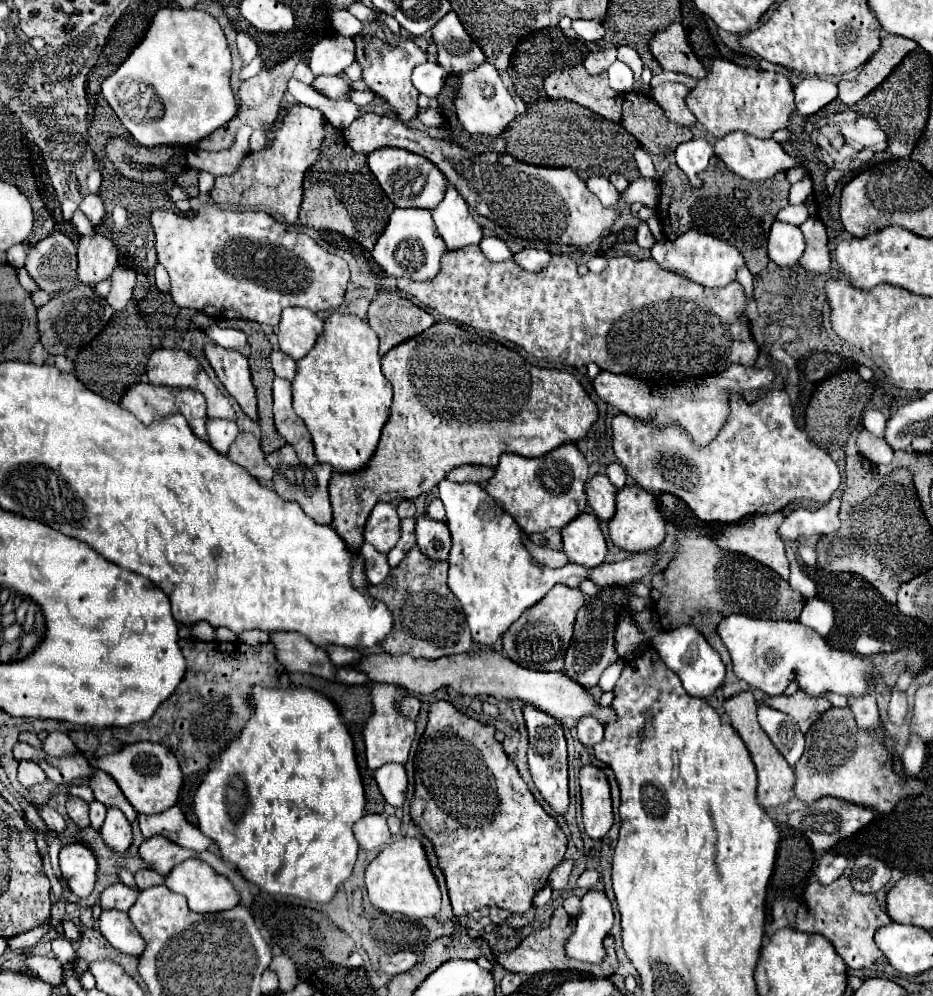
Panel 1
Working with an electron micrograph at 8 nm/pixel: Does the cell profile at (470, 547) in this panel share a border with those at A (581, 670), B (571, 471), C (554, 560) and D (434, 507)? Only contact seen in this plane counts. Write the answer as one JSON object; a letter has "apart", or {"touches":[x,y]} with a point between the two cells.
{"A":{"touches":[610,585]},"B":{"touches":[503,508]},"C":{"touches":[535,559]},"D":{"touches":[443,507]}}

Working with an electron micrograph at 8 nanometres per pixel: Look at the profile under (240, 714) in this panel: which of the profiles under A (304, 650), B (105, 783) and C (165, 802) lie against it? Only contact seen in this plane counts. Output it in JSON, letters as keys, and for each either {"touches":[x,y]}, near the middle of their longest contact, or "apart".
{"A":{"touches":[275,656]},"B":"apart","C":{"touches":[161,745]}}

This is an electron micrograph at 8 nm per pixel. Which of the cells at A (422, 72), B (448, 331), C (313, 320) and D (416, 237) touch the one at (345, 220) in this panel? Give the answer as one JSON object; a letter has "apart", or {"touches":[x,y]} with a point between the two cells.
{"A":"apart","B":"apart","C":"apart","D":{"touches":[384,229]}}

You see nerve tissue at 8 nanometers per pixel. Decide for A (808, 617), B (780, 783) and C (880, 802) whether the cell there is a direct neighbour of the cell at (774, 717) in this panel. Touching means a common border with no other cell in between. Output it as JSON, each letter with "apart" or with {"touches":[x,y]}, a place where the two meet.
{"A":"apart","B":{"touches":[769,738]},"C":{"touches":[803,750]}}

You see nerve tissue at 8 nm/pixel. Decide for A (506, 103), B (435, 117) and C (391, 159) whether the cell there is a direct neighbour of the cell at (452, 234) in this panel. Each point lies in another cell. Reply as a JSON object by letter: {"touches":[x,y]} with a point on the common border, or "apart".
{"A":"apart","B":"apart","C":{"touches":[443,197]}}

